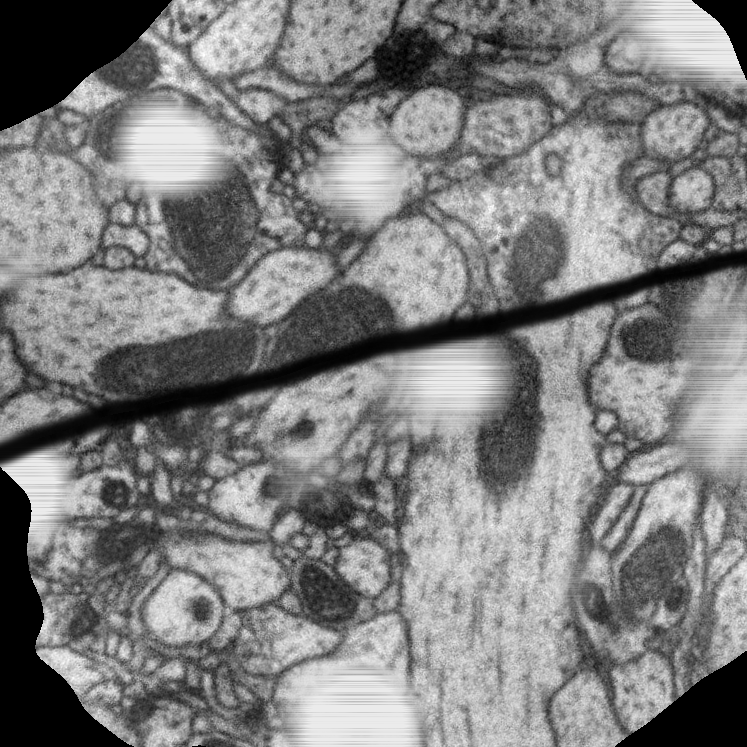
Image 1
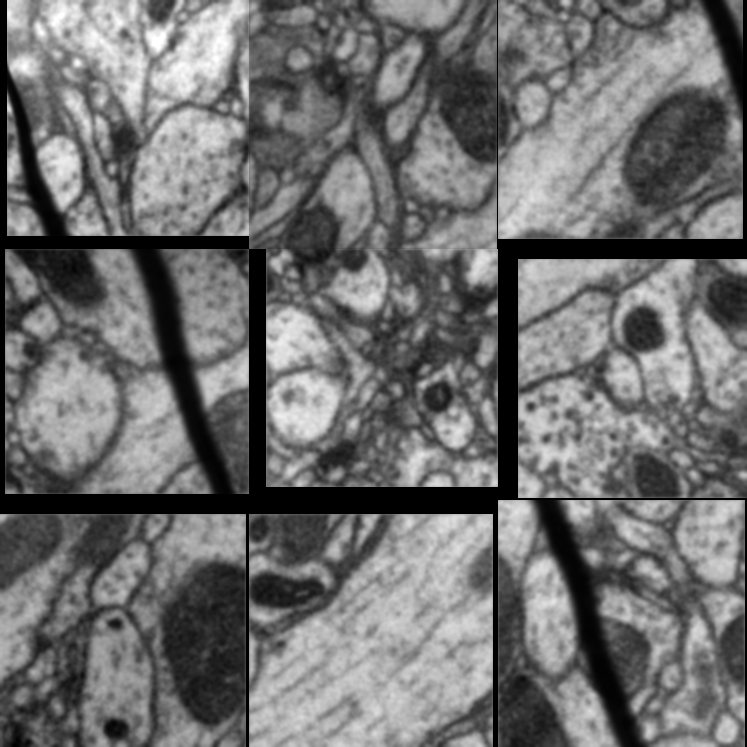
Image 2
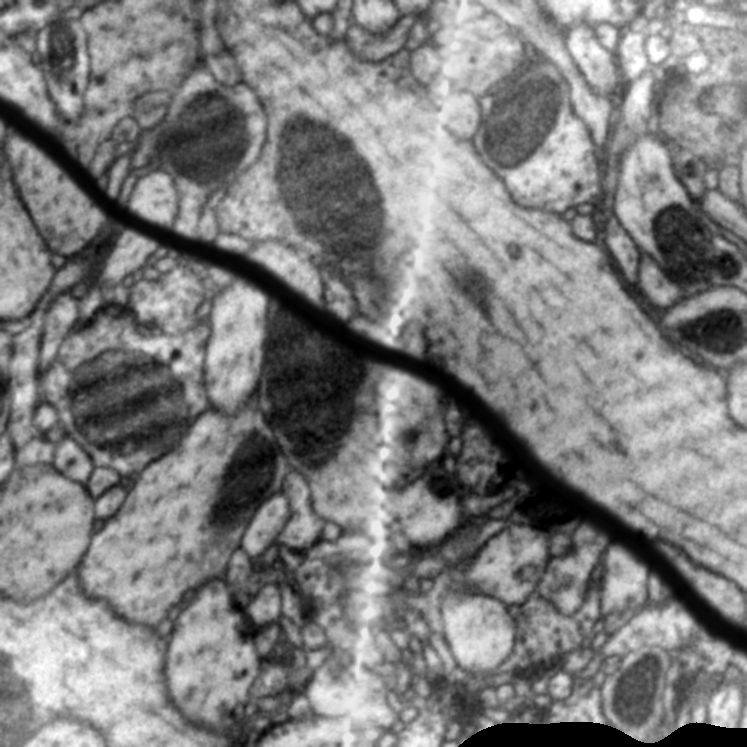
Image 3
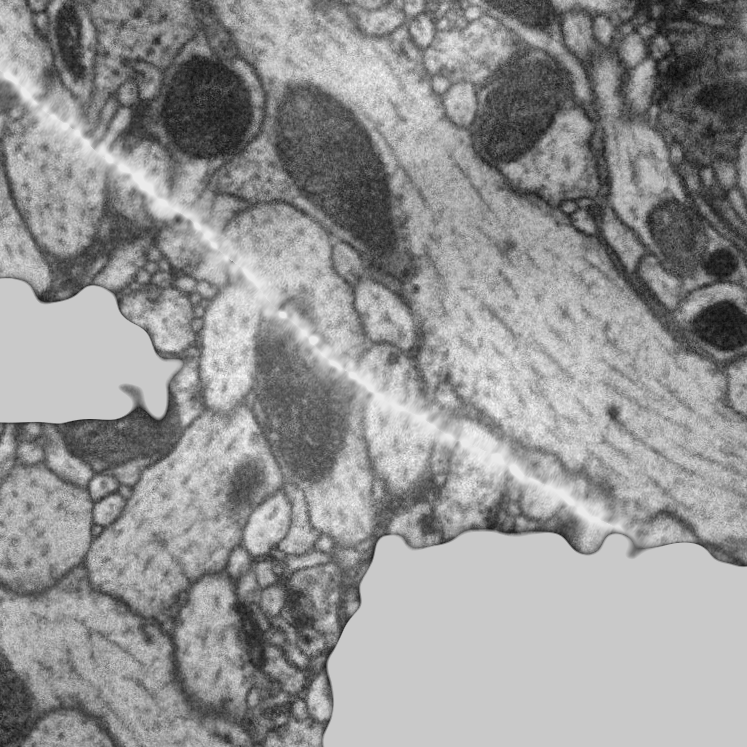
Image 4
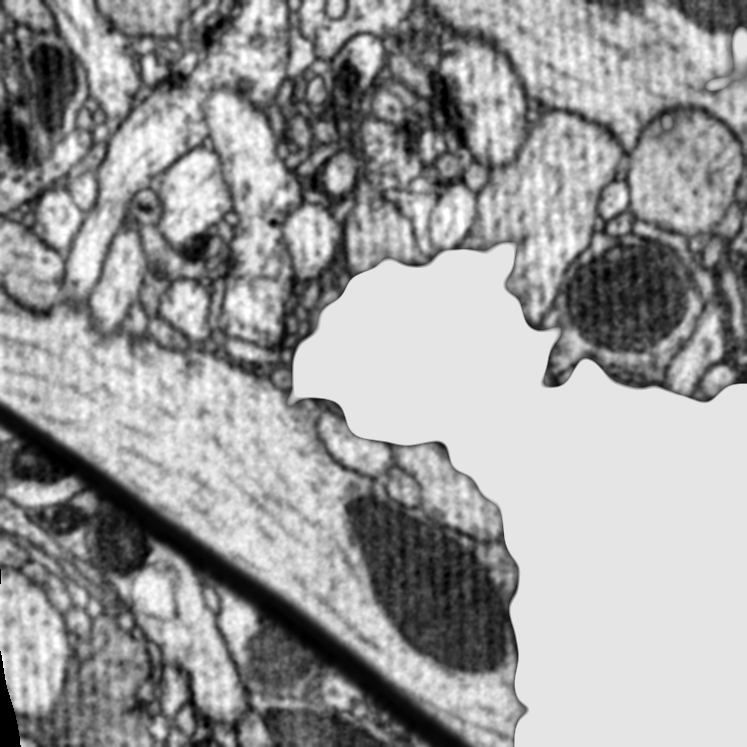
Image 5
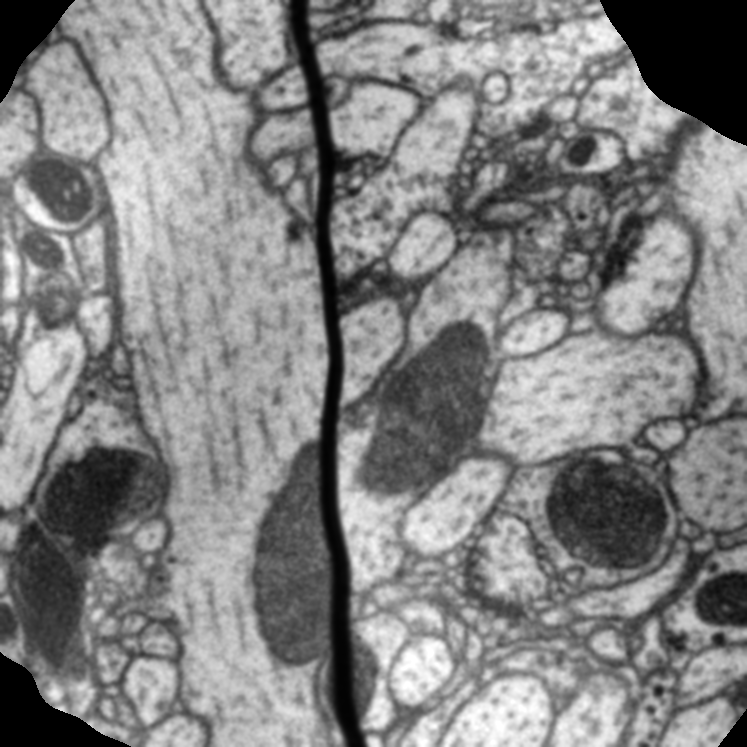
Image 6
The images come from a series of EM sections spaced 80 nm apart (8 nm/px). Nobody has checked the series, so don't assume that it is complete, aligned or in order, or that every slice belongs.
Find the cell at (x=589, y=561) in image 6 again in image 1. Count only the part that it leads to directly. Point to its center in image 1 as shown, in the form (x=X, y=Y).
(x=210, y=213)

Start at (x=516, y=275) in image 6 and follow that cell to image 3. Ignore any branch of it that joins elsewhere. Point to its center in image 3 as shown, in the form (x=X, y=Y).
(x=305, y=528)

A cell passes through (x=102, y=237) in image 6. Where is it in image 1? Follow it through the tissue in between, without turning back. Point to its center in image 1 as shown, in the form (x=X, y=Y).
(x=612, y=543)

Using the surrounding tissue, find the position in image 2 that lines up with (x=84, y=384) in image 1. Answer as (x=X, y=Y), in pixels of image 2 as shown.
(x=100, y=340)

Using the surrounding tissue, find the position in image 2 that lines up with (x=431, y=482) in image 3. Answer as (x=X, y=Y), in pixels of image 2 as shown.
(x=364, y=252)

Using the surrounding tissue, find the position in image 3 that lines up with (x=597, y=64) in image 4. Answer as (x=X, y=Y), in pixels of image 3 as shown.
(x=599, y=68)

